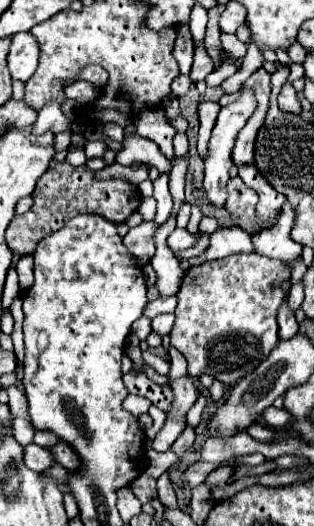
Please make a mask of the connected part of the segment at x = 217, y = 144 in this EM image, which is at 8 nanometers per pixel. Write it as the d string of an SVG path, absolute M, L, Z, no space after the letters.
M242 89L242 97L236 99L234 103L222 107L220 115L218 115L218 121L216 121L216 127L212 131L212 137L208 141L208 153L204 157L204 165L206 165L206 175L204 175L204 189L208 193L208 199L214 203L214 205L220 205L222 207L222 201L226 201L226 181L230 179L230 167L234 165L232 163L232 149L234 149L234 143L238 139L238 133L240 129L246 125L246 121L250 119L250 115L254 113L256 109L256 101L252 97L252 93L248 89Z

